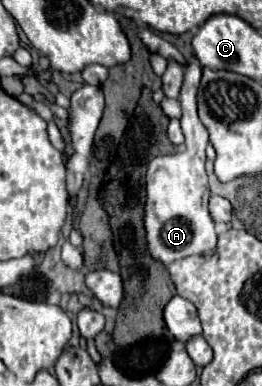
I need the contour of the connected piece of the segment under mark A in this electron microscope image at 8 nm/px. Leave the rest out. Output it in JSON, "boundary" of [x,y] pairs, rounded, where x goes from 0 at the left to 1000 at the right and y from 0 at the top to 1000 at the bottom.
{"boundary":[[[721,155],[706,176],[706,212],[691,228],[691,332],[706,347],[714,389],[698,399],[637,399],[599,404],[569,420],[557,446],[553,617],[561,653],[584,674],[645,689],[668,674],[737,663],[737,658],[798,658],[828,637],[828,606],[813,570],[790,544],[798,482],[782,446],[782,378],[798,368],[782,326],[752,301],[752,228],[767,207],[767,171],[752,155]]]}

